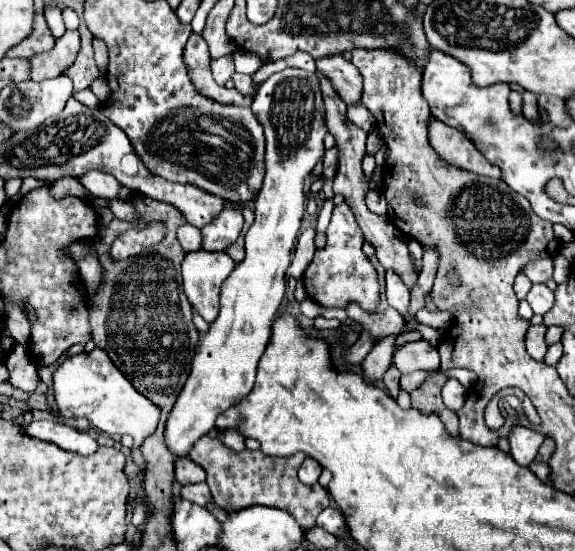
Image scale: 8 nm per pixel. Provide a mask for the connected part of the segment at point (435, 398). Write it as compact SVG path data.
M433 372L417 390L411 392L411 406L421 410L421 412L435 412L445 430L451 434L451 436L459 436L459 430L457 430L457 414L453 410L449 410L443 400L441 400L441 388L445 386L447 382L447 376L441 374L441 372Z

